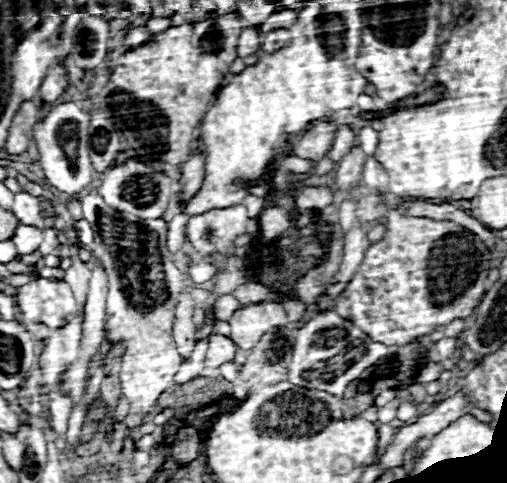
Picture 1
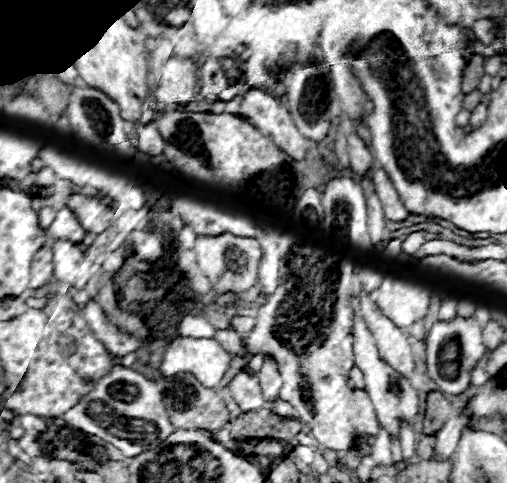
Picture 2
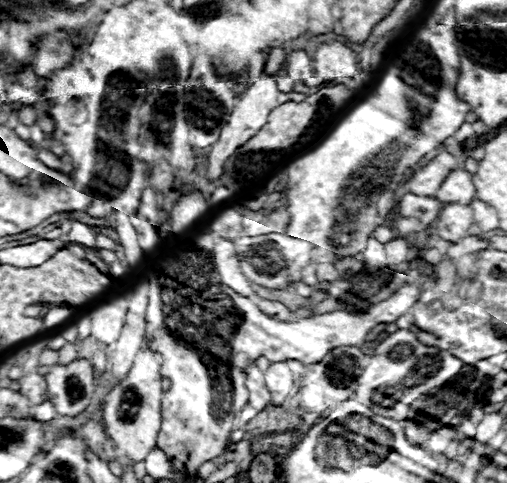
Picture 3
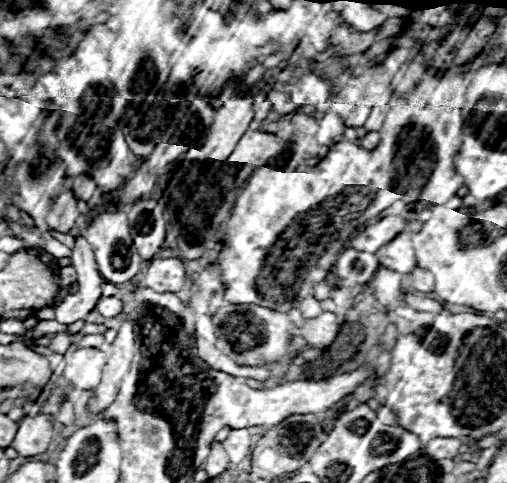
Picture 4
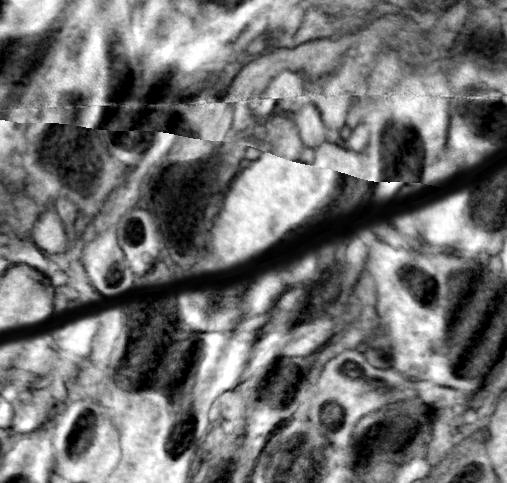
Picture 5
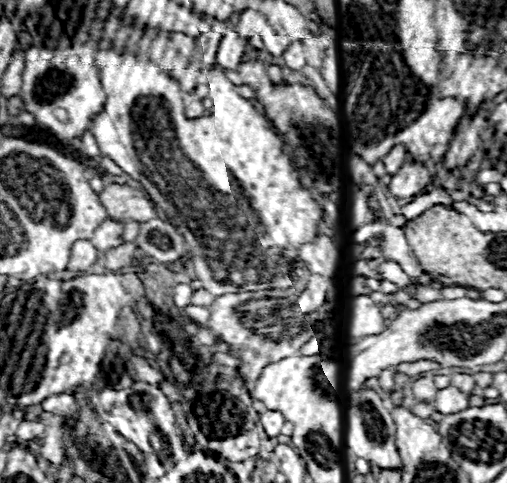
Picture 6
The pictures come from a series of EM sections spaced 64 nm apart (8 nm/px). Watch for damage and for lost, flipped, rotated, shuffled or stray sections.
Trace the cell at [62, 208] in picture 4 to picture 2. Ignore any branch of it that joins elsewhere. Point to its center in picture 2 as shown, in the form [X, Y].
[393, 209]

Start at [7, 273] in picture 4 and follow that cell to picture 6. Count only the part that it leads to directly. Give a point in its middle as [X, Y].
[447, 244]

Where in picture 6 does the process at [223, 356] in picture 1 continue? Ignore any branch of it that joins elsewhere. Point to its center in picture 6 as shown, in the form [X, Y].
[272, 422]

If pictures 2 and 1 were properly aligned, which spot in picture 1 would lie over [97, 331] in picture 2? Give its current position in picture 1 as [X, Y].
[350, 274]

